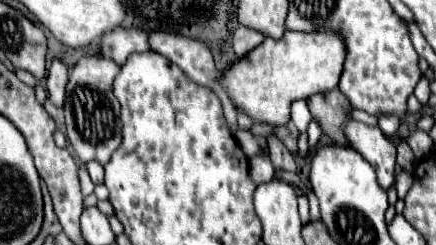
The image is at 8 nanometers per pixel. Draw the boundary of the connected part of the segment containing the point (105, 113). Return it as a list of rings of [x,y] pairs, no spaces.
[[[85,56],[69,72],[67,98],[65,98],[67,138],[83,164],[95,160],[105,166],[111,154],[121,144],[123,122],[119,114],[119,102],[113,96],[113,88],[111,88],[113,78],[117,74],[119,74],[117,62],[107,60],[105,56]]]

